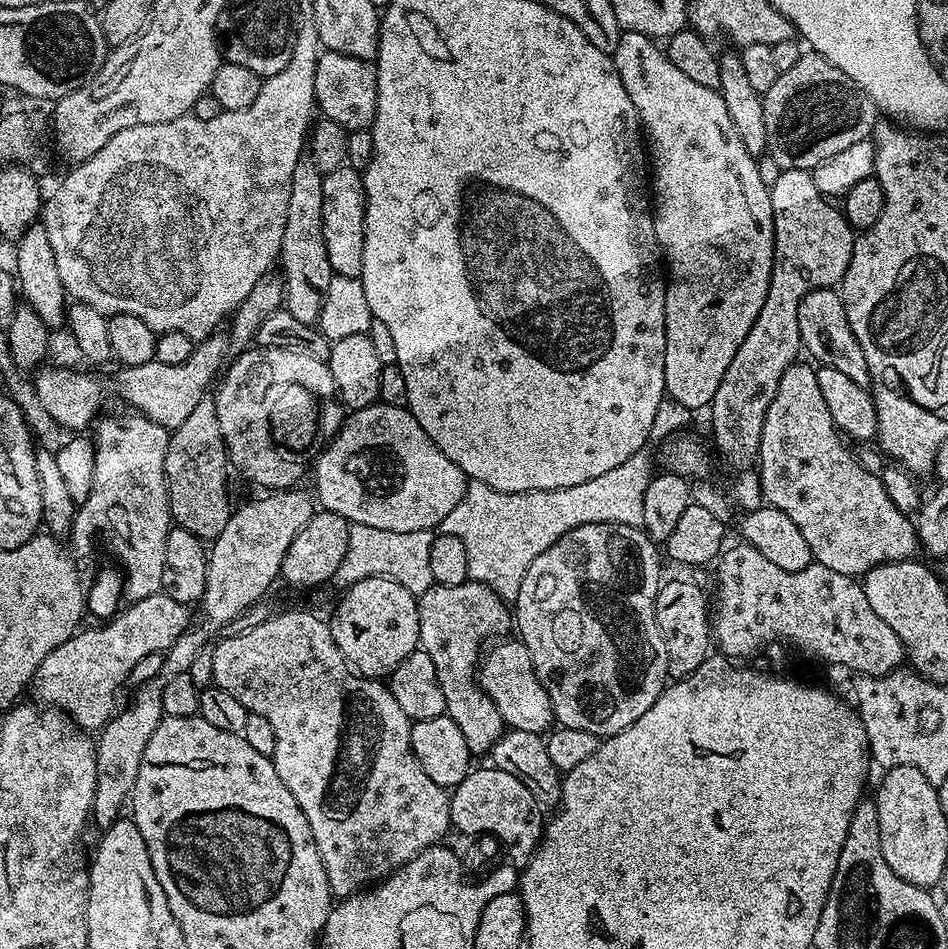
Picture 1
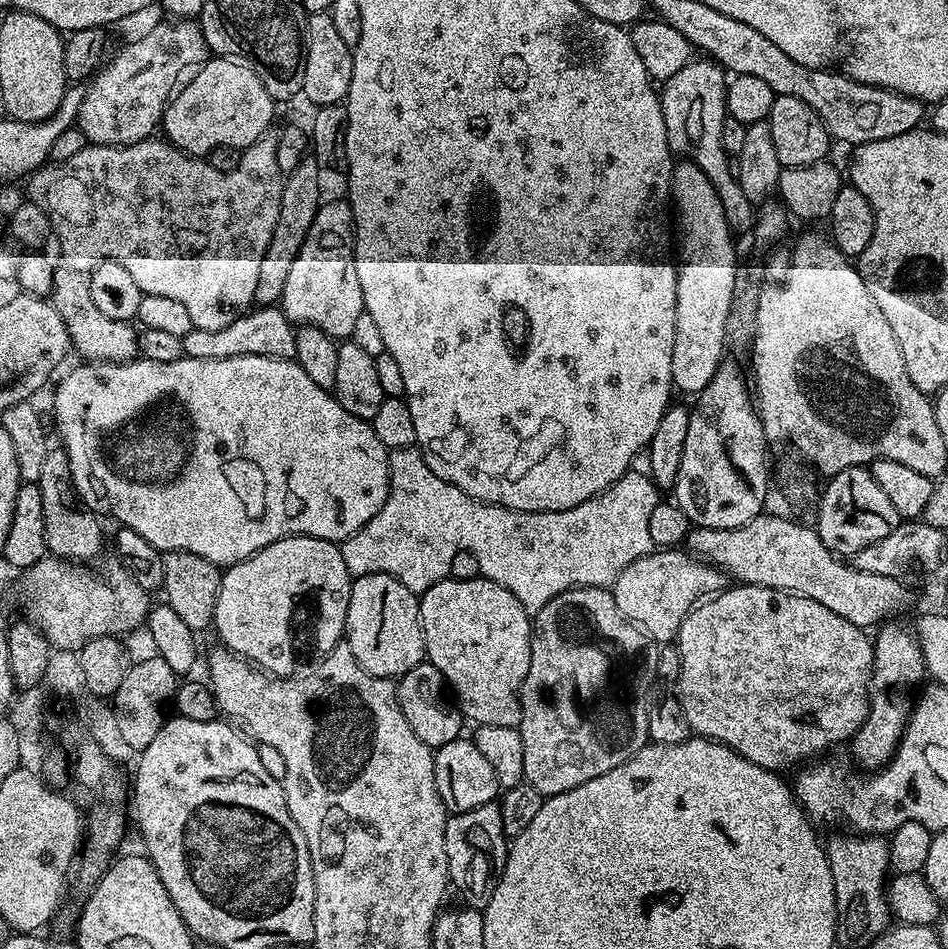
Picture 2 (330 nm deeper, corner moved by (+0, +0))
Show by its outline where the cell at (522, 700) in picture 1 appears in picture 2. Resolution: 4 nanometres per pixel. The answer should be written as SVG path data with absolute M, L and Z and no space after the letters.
M483 578L440 580L419 601L427 663L442 674L456 707L476 726L517 727L520 687L532 661L532 620L522 602Z

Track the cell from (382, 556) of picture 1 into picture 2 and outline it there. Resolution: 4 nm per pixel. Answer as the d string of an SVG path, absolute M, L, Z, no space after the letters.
M393 448L388 453L388 497L382 510L342 541L340 553L346 558L346 570L354 578L366 574L390 574L411 592L423 594L440 580L449 579L454 554L469 552L478 558L483 579L498 582L498 586L510 590L528 613L535 614L550 602L550 598L571 588L611 589L618 574L622 574L630 562L653 551L650 514L658 502L656 495L658 489L651 476L629 470L606 490L570 510L519 512L475 500L470 494L458 490L458 486L438 478L438 474L426 466L419 448Z

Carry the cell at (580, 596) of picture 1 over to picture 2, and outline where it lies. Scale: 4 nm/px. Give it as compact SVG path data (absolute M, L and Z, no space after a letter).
M571 588L546 602L542 610L535 613L532 620L532 661L530 670L526 670L526 678L520 687L520 722L522 734L522 766L527 784L541 792L544 797L557 796L566 790L574 790L574 786L582 786L582 782L590 782L590 778L598 778L598 774L606 774L614 770L614 766L622 766L640 748L649 743L648 738L648 698L653 691L652 679L655 681L660 666L661 645L651 640L643 628L630 623L622 610L618 610L618 602L614 602L611 591L606 588Z

